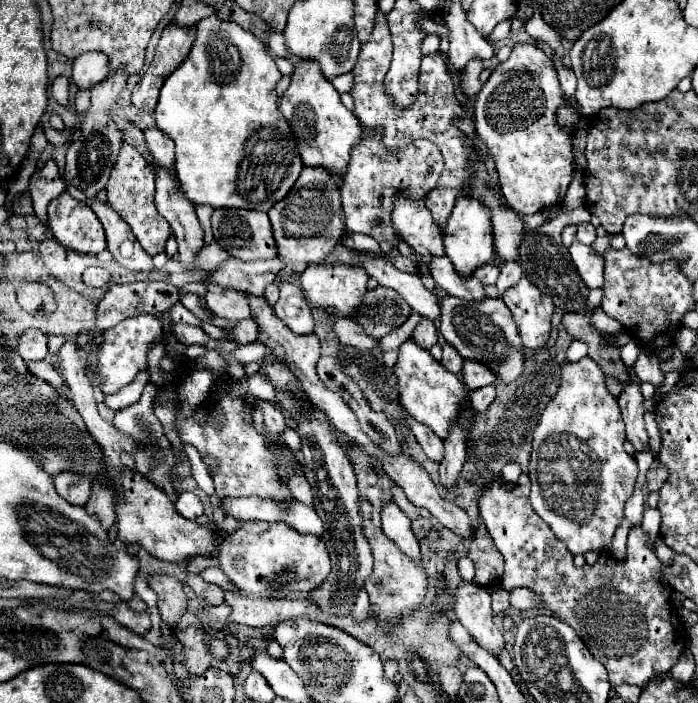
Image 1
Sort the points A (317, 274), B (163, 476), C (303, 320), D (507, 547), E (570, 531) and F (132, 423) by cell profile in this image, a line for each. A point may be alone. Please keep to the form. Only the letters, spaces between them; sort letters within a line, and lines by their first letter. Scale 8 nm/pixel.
A
B F
C
D
E

